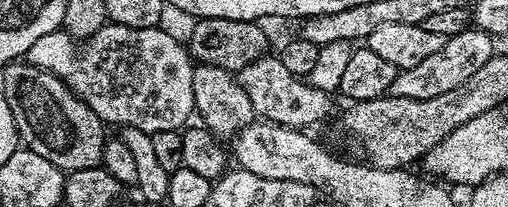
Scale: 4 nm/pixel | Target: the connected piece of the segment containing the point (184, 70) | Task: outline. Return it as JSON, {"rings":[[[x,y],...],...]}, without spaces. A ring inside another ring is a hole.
{"rings":[[[99,27],[88,38],[72,39],[72,62],[70,70],[57,72],[61,79],[75,95],[84,101],[105,125],[120,124],[119,126],[136,126],[146,133],[162,131],[177,131],[185,127],[190,114],[193,115],[191,78],[193,63],[181,58],[172,64],[169,78],[158,74],[154,66],[147,63],[140,46],[116,42],[108,44],[100,38],[102,29]],[[170,81],[172,94],[164,94],[161,86]]]}

